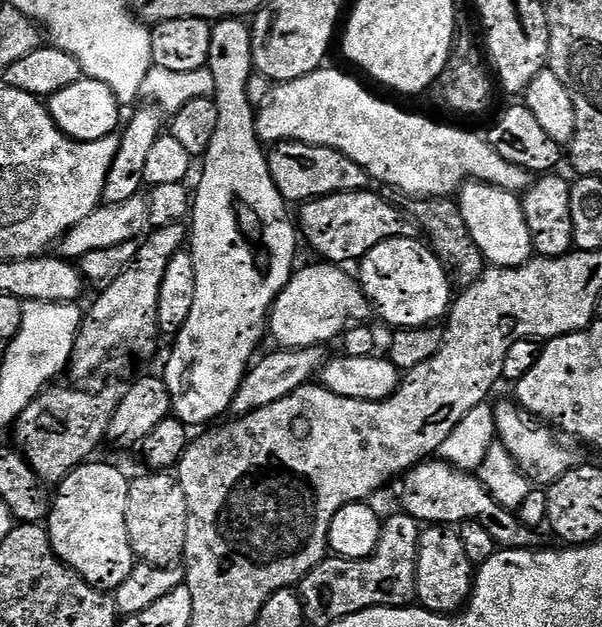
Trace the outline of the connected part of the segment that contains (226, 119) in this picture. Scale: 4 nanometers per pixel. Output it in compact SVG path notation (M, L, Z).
M227 18L217 21L211 27L210 33L212 34L212 46L208 46L208 69L215 82L215 92L212 98L216 102L218 118L216 121L216 134L212 137L212 146L208 146L204 157L206 165L202 168L202 181L198 184L198 192L196 188L192 196L192 221L194 220L194 225L191 223L188 228L188 251L196 266L196 302L192 302L192 314L188 314L188 322L184 322L184 326L178 331L177 336L173 337L174 353L167 358L166 372L164 371L164 379L170 391L170 406L173 415L187 426L193 426L193 424L210 426L215 423L214 418L216 416L227 415L230 412L230 403L236 398L236 390L240 386L242 379L246 377L247 371L255 359L254 351L257 350L262 336L264 340L264 337L267 335L268 328L266 323L270 319L270 307L274 305L274 299L281 294L284 286L296 271L294 255L298 252L298 244L300 248L300 236L296 231L295 221L292 219L291 213L290 216L286 213L288 202L280 194L280 190L276 190L276 182L272 182L272 174L268 170L268 162L266 161L268 152L264 147L263 141L258 138L256 108L248 100L248 80L255 73L250 24L242 18Z

